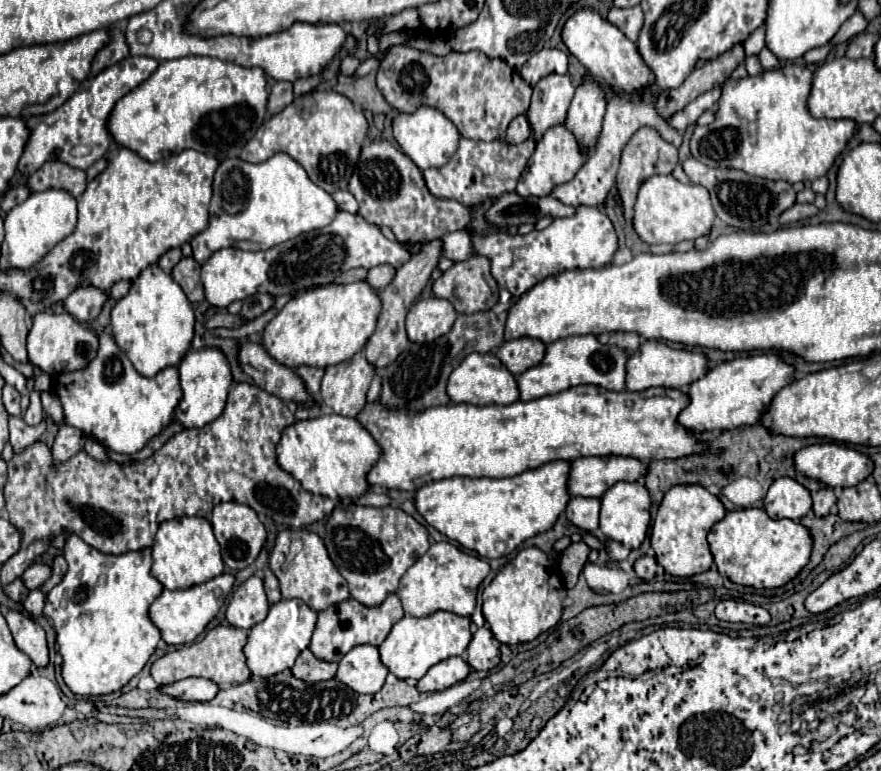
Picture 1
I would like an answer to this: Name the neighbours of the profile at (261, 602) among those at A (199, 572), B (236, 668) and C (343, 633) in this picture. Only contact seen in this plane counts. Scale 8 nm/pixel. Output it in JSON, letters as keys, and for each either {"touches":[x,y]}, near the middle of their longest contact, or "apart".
{"A":"apart","B":{"touches":[236,626]},"C":"apart"}

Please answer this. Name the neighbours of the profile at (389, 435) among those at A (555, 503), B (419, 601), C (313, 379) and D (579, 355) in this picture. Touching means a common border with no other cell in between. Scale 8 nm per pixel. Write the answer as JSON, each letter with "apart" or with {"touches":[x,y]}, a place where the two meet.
{"A":{"touches":[493,477]},"B":"apart","C":"apart","D":{"touches":[573,386]}}

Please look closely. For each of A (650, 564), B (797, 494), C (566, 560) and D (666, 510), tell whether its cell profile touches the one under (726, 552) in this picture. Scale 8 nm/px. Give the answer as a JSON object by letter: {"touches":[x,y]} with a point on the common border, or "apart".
{"A":"apart","B":{"touches":[779,518]},"C":"apart","D":{"touches":[708,541]}}

